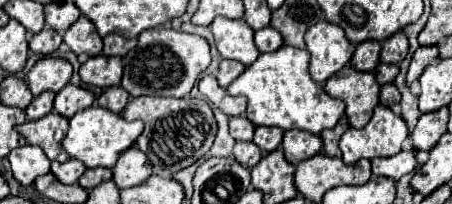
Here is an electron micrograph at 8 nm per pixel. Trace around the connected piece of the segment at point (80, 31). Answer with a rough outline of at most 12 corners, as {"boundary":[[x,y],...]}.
{"boundary":[[80,16],[66,30],[72,52],[102,54],[102,38],[94,24]]}

